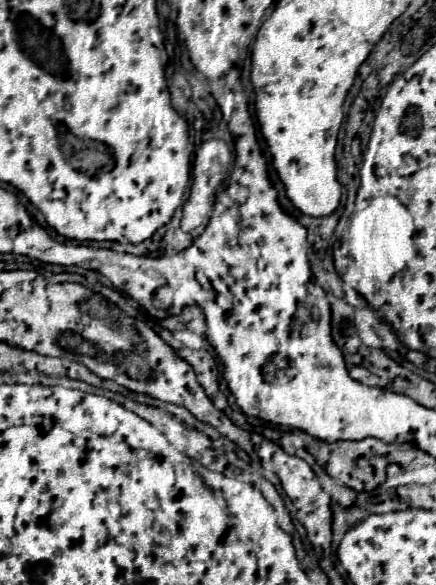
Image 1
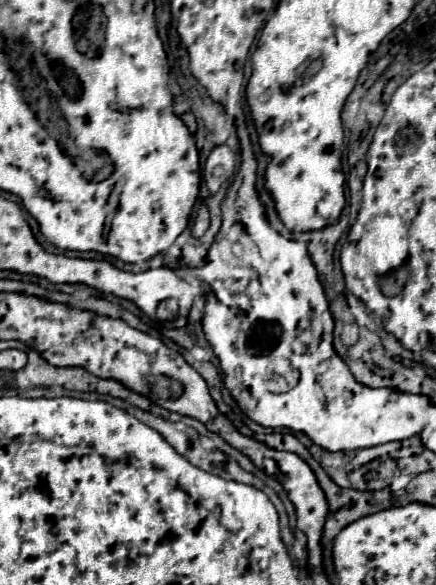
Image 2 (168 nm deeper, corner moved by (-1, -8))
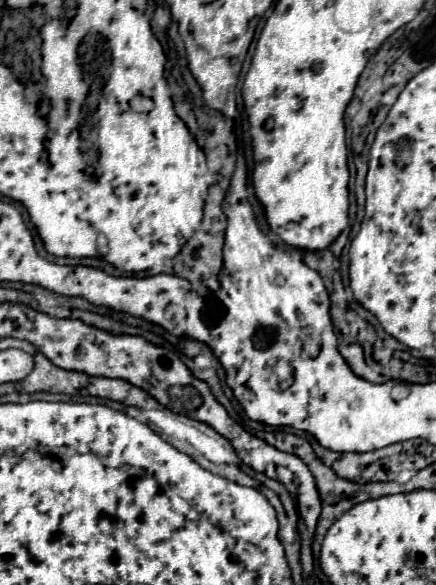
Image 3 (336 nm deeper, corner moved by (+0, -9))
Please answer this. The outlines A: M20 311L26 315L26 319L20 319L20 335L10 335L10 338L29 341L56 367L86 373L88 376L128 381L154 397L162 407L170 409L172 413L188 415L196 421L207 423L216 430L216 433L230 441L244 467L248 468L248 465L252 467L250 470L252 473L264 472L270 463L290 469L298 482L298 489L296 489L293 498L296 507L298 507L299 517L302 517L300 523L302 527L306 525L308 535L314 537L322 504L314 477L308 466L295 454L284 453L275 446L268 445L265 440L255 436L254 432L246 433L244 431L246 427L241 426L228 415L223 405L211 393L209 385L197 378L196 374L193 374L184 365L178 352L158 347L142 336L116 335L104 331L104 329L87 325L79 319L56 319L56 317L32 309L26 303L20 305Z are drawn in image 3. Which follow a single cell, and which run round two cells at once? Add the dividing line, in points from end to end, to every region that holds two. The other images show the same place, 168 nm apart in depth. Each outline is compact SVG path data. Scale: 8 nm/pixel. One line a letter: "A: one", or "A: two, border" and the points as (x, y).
A: one

